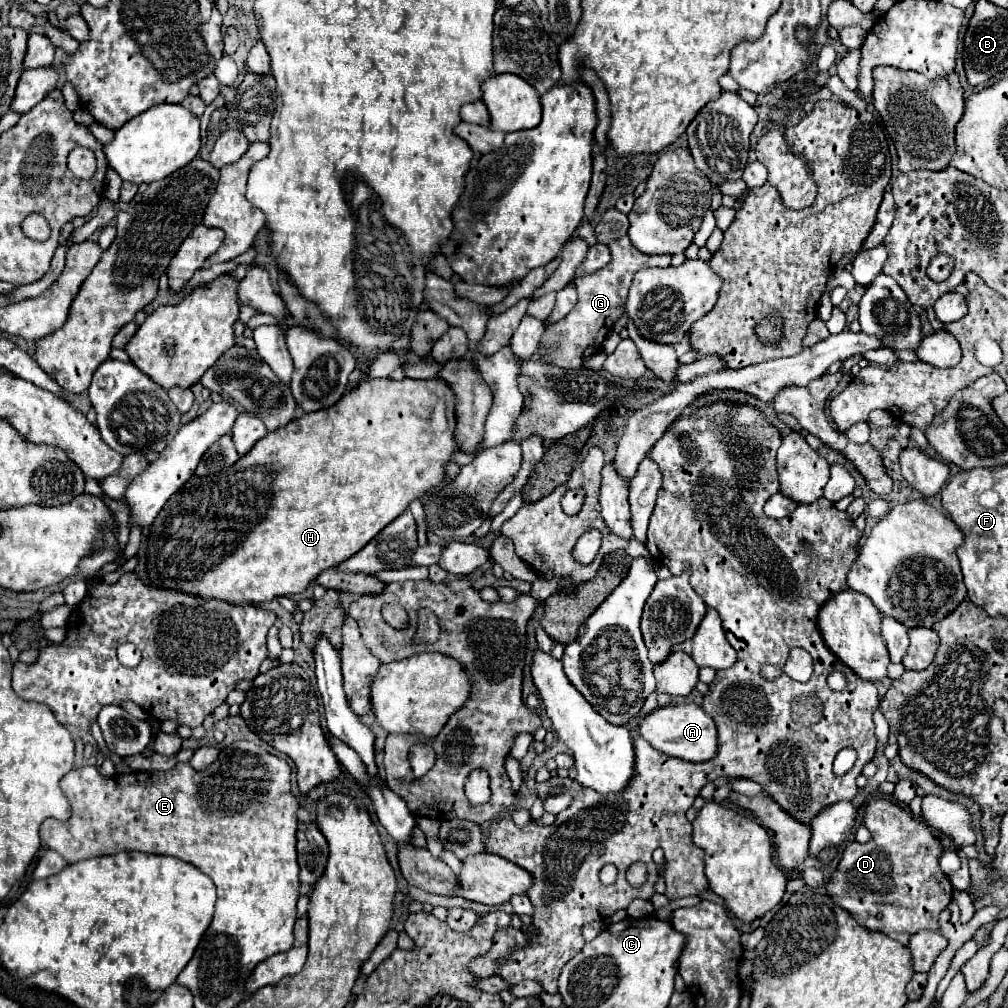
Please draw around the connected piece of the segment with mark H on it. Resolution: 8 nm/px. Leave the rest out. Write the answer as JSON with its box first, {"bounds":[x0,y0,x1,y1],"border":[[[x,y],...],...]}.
{"bounds":[147,378,457,606],"border":[[[403,378],[399,382],[395,380],[361,380],[351,392],[347,392],[337,404],[331,408],[323,408],[319,412],[309,412],[299,416],[299,420],[291,420],[287,426],[277,428],[275,432],[269,432],[247,456],[241,456],[231,468],[223,468],[223,472],[207,474],[207,476],[193,476],[167,504],[163,506],[163,512],[155,518],[151,524],[149,536],[147,536],[147,574],[149,584],[157,588],[169,588],[177,592],[185,592],[191,596],[199,596],[203,600],[223,600],[235,606],[249,604],[249,602],[269,602],[279,596],[293,596],[301,594],[323,570],[335,568],[337,564],[351,558],[355,552],[359,552],[377,532],[387,526],[391,520],[395,520],[403,510],[409,508],[413,498],[425,496],[425,492],[431,486],[437,486],[445,476],[445,464],[449,462],[451,454],[457,452],[457,444],[453,438],[455,432],[455,396],[447,382],[441,378],[435,380],[411,380]]]}

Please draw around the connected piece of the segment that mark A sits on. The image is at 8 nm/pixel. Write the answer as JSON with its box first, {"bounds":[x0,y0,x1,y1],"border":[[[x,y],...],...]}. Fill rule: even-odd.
{"bounds":[639,704,717,762],"border":[[[669,704],[647,714],[639,724],[639,734],[659,752],[689,762],[707,762],[717,752],[717,728],[713,718],[697,704]]]}

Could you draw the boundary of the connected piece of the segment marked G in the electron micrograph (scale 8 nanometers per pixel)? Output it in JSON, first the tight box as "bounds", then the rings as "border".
{"bounds":[541,236,671,370],"border":[[[627,236],[611,240],[611,262],[593,274],[575,278],[579,302],[561,322],[547,328],[541,336],[541,346],[545,348],[545,352],[549,352],[551,364],[563,370],[581,368],[583,360],[599,350],[601,342],[609,336],[613,324],[623,316],[623,304],[627,300],[627,292],[635,272],[659,264],[671,264],[671,256],[647,256],[639,252]]]}

